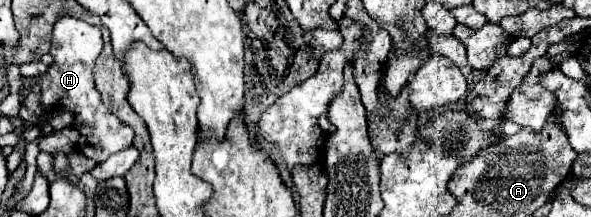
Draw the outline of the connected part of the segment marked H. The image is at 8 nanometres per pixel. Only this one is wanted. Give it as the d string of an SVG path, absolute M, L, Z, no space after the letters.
M62 16L60 20L56 20L52 32L50 54L54 56L54 64L48 68L46 74L34 78L38 80L38 84L42 84L42 104L50 108L66 106L76 114L74 128L80 132L78 150L84 156L92 158L94 162L102 162L110 154L128 148L134 140L134 130L130 130L130 126L126 126L118 116L114 116L104 106L100 94L94 88L92 68L100 50L102 50L102 34L96 26L90 26L88 22L72 16Z

